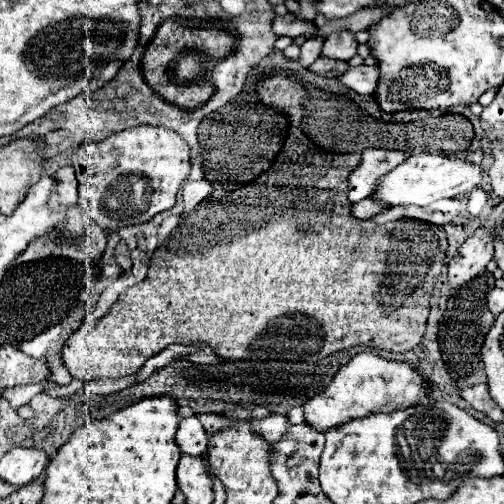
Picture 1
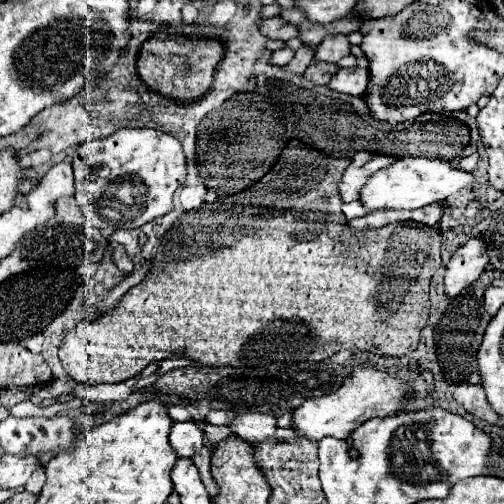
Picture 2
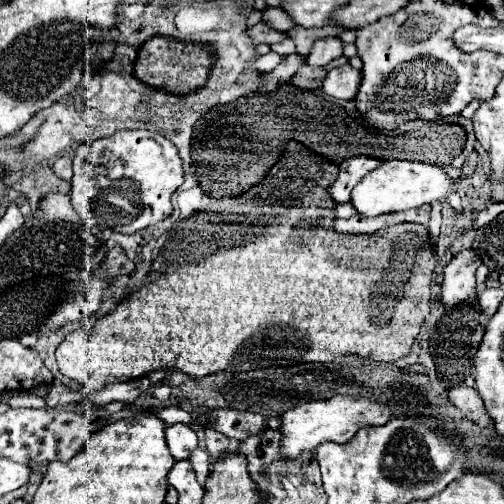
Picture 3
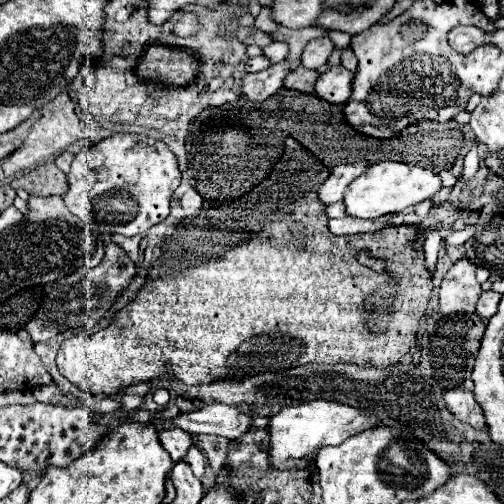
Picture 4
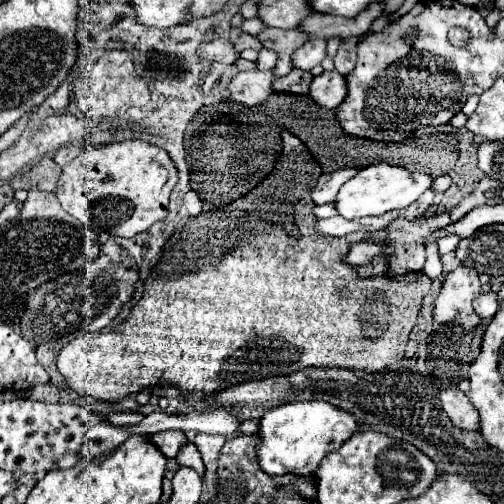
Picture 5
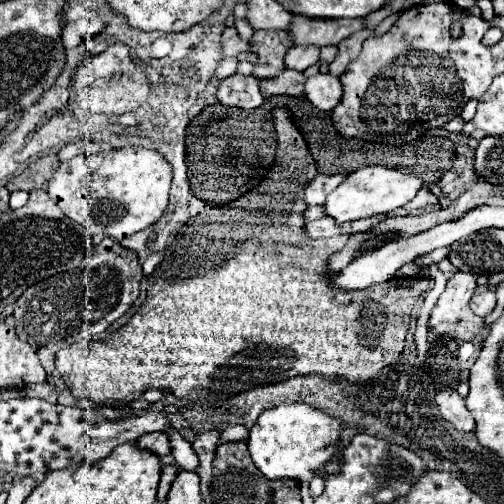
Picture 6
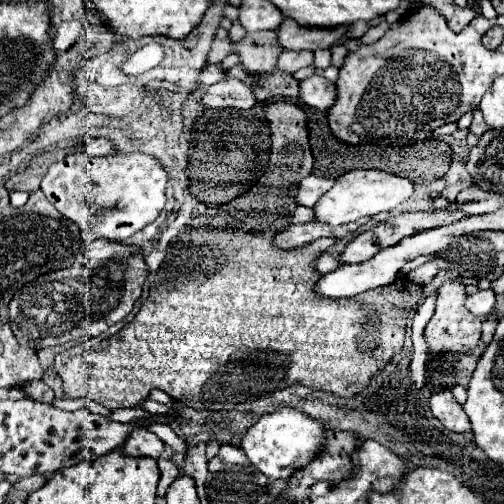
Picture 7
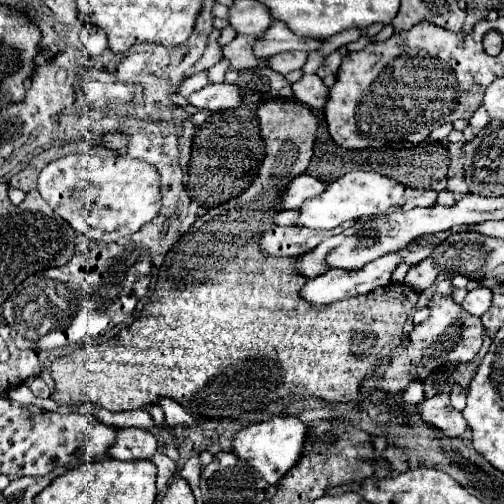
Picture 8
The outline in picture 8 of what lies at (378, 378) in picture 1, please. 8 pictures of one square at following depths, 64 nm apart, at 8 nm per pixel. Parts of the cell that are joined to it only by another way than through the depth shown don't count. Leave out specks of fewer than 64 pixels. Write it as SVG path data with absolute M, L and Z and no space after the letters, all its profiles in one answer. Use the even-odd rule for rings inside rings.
M274 416L266 422L252 424L236 432L232 440L232 452L244 462L248 462L268 484L276 484L300 460L306 432L308 432L306 424L300 422L298 418Z

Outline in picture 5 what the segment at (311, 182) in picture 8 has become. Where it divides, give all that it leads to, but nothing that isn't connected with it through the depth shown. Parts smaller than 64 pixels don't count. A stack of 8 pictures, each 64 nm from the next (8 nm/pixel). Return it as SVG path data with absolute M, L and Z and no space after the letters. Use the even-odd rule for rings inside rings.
M342 168L330 174L322 174L318 184L312 188L312 202L314 204L328 204L336 198L340 186L350 180L352 176L356 176L358 168Z

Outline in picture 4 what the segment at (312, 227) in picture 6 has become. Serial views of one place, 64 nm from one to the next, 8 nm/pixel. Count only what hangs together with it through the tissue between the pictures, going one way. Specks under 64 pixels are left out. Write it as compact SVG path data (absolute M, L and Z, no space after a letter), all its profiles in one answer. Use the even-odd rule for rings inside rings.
M352 216L344 218L330 218L328 228L334 236L346 236L346 234L360 234L360 232L376 232L380 228L388 226L384 220L360 220Z

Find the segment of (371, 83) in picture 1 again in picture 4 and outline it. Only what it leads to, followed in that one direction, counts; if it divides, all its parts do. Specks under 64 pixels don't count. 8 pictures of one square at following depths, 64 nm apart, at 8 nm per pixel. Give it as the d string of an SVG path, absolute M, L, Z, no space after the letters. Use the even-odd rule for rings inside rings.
M334 66L316 80L316 96L330 104L344 104L352 92L352 72L342 66Z

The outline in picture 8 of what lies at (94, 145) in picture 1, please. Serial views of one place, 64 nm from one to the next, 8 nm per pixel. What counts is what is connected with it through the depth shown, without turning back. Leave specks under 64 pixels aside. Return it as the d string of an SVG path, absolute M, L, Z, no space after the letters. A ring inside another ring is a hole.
M64 156L50 162L40 172L38 192L50 204L50 208L76 232L106 246L118 242L118 238L138 232L144 224L158 216L162 206L160 176L156 168L130 156Z

